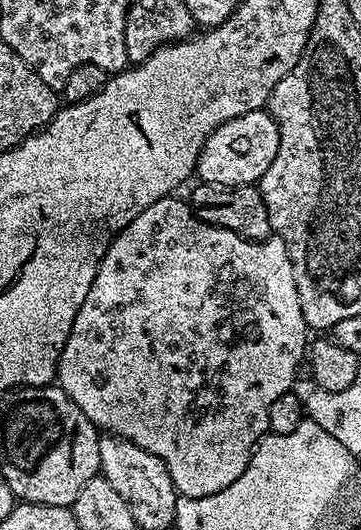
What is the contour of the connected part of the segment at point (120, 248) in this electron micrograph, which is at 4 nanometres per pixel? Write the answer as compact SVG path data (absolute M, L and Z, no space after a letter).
M176 195L165 196L159 202L155 202L151 206L147 206L147 210L143 210L143 214L139 214L139 218L135 218L122 232L118 232L114 236L109 248L105 251L105 257L101 259L101 264L97 267L95 274L95 282L91 282L91 290L87 290L87 298L83 298L83 306L79 306L79 310L75 314L75 322L71 326L71 334L67 338L67 342L61 347L61 357L57 363L56 383L67 394L67 398L71 398L71 402L75 402L75 406L79 406L79 410L83 410L83 414L87 414L87 418L102 433L121 436L125 440L135 442L135 446L139 446L143 450L147 450L151 454L155 454L155 458L159 458L167 466L167 470L171 474L173 484L176 486L178 493L184 498L207 498L211 494L219 494L219 490L227 490L227 486L231 486L231 482L235 482L235 478L239 478L239 474L243 474L243 470L247 470L249 459L253 457L253 450L257 447L262 436L270 431L269 428L269 411L273 408L273 403L288 390L293 384L293 379L297 376L297 367L302 367L303 361L307 356L307 339L305 340L305 332L307 333L307 325L303 318L303 310L299 310L299 292L295 290L295 274L291 274L291 258L287 254L287 246L272 234L266 240L244 240L239 234L235 234L230 228L216 228L213 224L203 222L193 214L192 208L184 199L177 200Z

